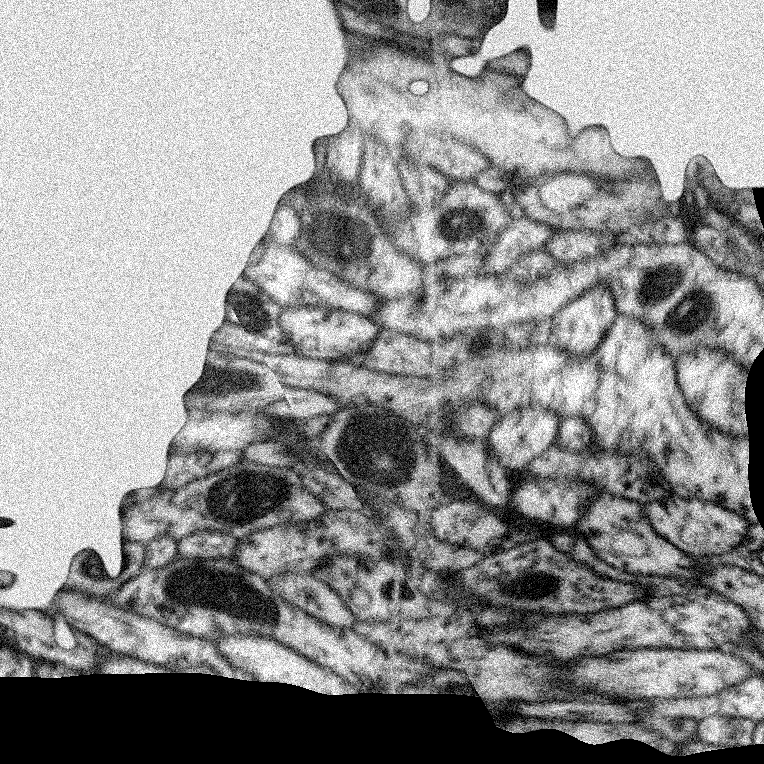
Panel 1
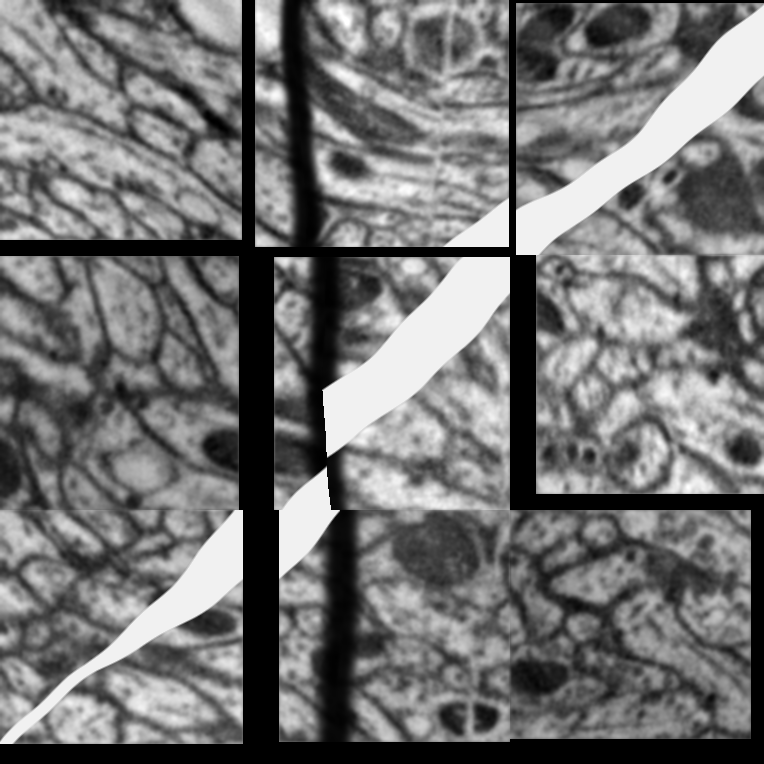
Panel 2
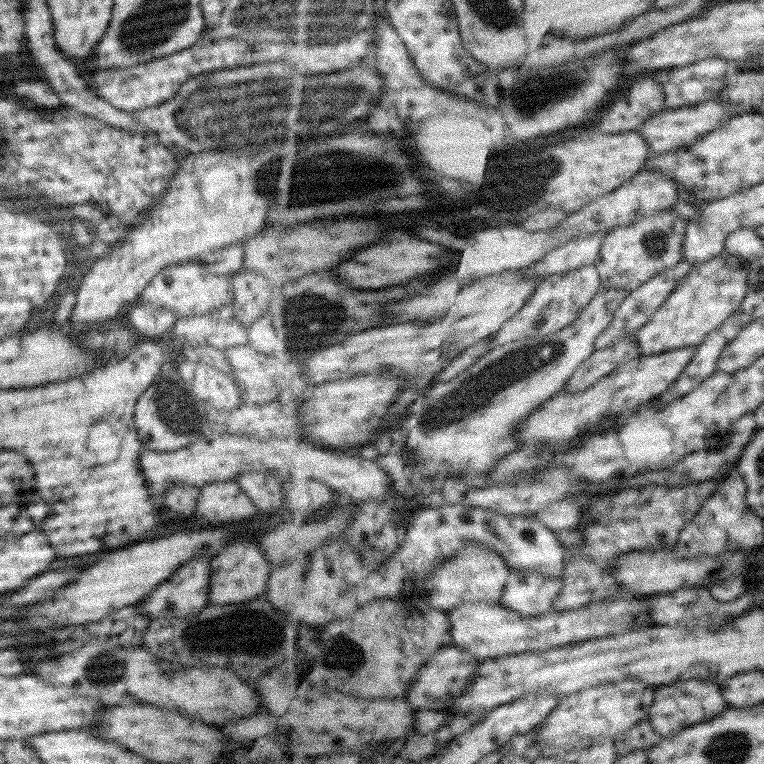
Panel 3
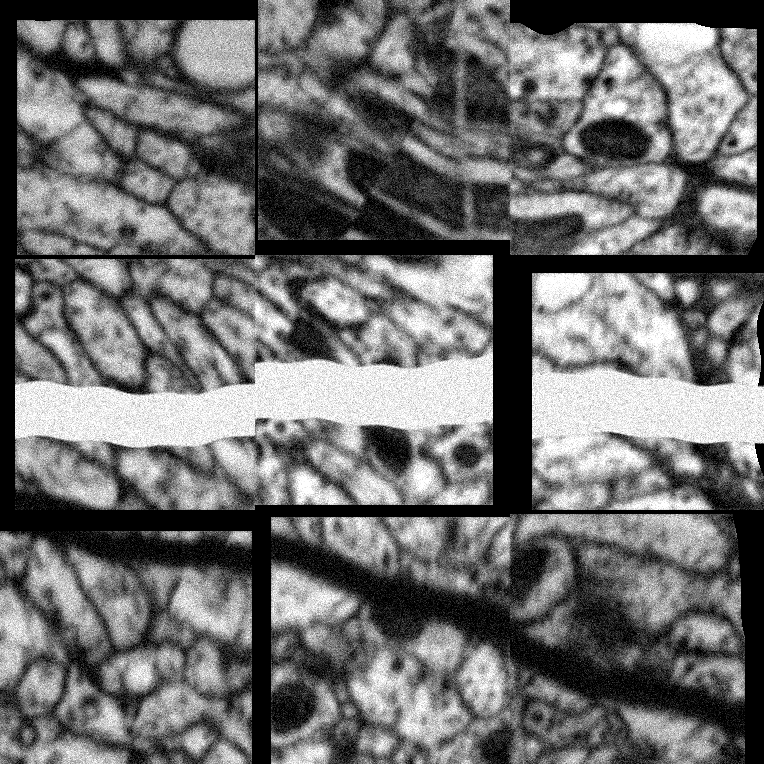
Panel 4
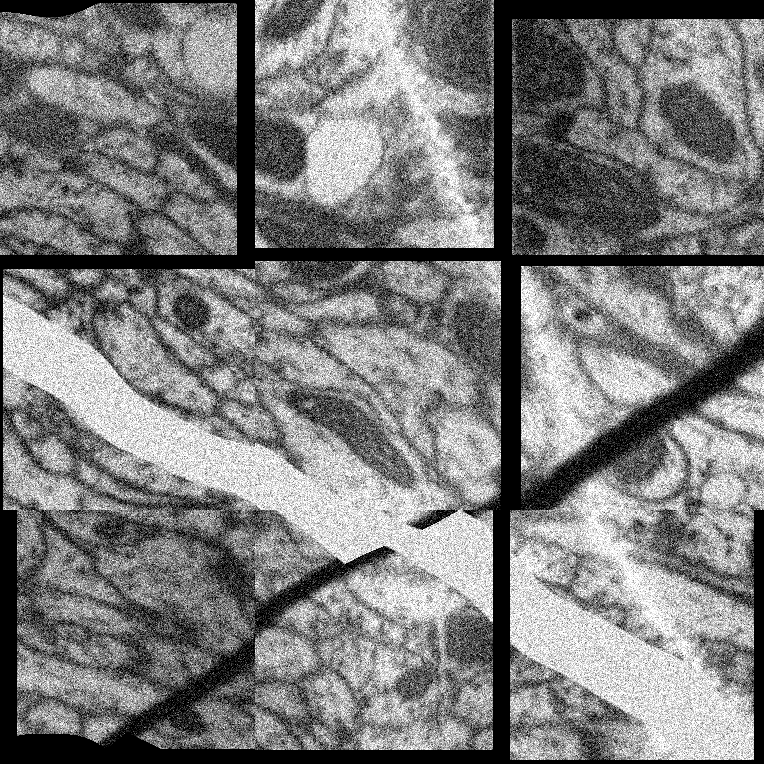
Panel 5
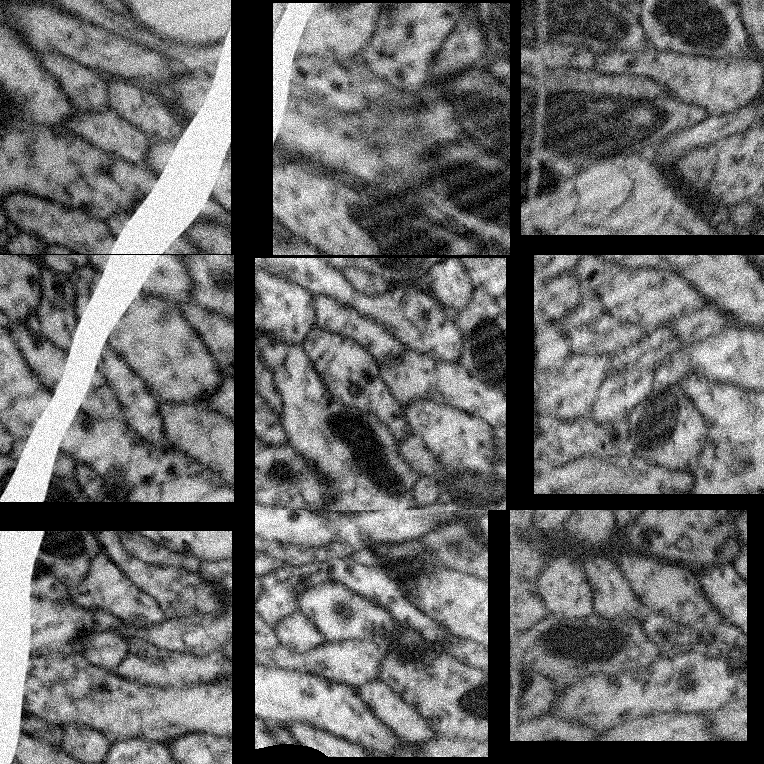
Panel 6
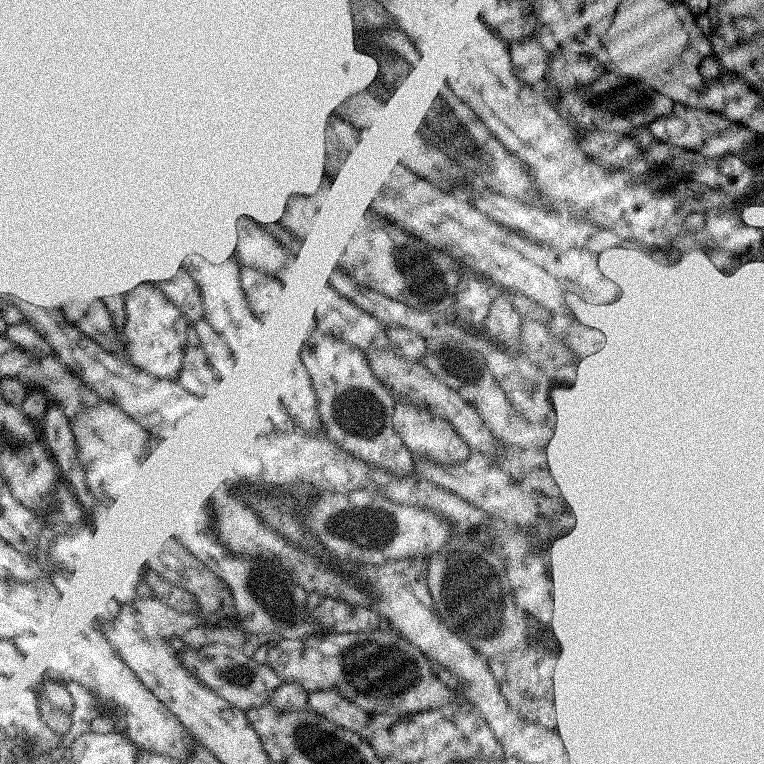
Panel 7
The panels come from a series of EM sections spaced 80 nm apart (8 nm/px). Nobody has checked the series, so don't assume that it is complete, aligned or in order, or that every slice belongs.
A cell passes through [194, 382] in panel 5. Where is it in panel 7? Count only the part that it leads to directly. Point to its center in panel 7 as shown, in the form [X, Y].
[153, 329]

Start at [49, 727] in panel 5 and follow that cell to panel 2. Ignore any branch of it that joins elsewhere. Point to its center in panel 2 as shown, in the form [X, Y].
[21, 679]

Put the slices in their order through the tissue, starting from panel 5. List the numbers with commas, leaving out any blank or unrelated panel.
5, 3, 6, 4, 2, 1, 7

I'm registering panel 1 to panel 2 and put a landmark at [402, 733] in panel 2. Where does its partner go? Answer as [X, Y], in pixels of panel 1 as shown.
[342, 610]

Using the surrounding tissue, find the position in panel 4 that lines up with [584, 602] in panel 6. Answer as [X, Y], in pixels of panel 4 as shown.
[504, 700]

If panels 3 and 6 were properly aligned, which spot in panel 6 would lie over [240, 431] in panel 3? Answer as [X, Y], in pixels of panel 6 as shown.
[597, 456]

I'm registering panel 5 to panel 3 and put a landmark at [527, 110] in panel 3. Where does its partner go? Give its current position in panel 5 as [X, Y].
[284, 160]

